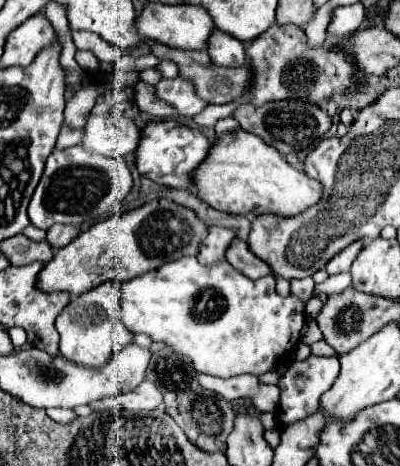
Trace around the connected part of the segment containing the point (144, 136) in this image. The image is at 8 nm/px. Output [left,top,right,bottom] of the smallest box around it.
[134,120,210,190]

